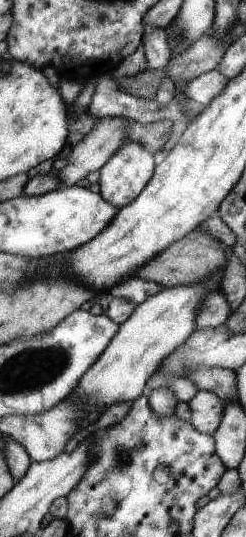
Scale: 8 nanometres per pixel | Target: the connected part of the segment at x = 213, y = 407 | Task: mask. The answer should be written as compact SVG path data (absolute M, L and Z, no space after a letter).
M198 390L188 405L191 412L190 421L200 433L212 435L221 426L226 404L218 394Z

